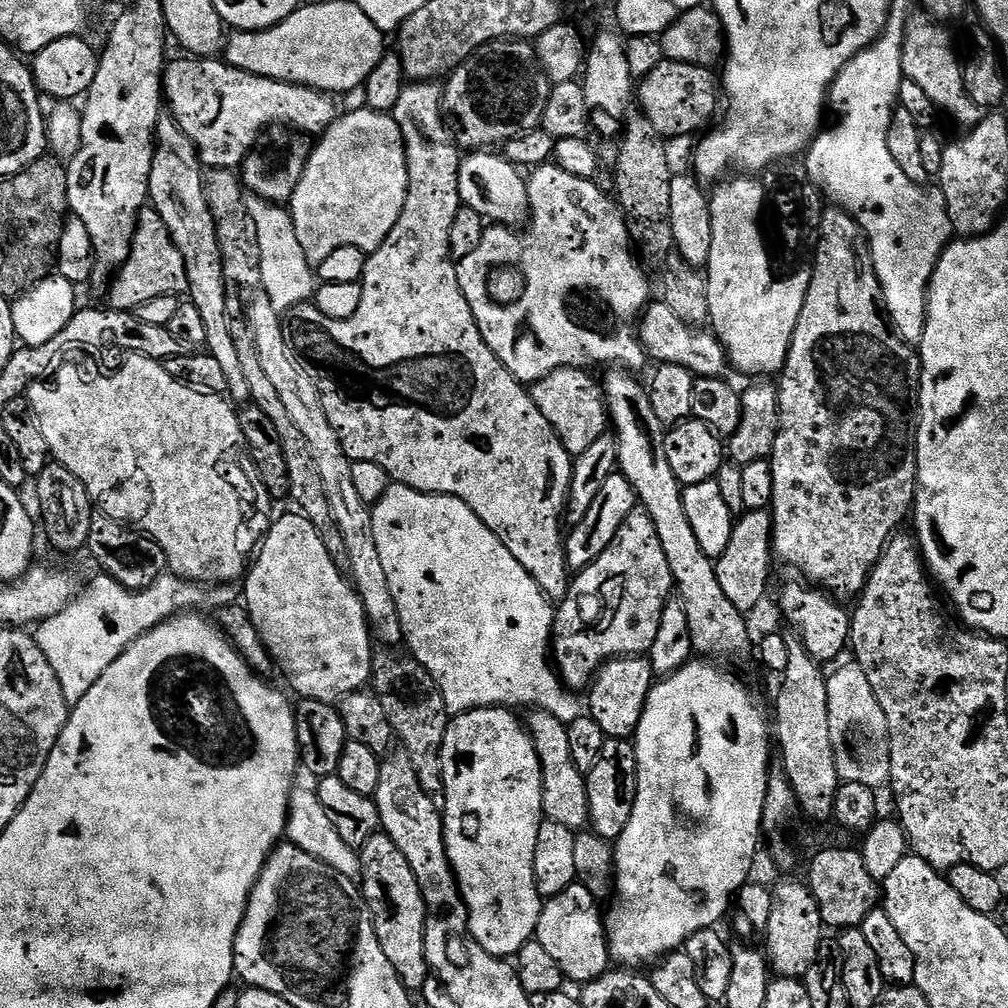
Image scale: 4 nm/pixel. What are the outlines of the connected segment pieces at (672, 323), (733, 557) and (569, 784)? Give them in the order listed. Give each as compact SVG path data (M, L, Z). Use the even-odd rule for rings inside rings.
M649 303L642 313L638 331L645 353L651 359L653 356L661 365L680 365L695 377L703 379L717 379L724 374L725 368L728 368L727 353L715 335L700 328L690 327L680 320L666 303Z
M745 511L733 523L732 533L728 535L728 545L715 561L718 583L722 585L726 598L734 602L739 612L751 614L763 602L764 595L768 592L768 575L772 572L772 564L774 565L771 511Z
M532 710L527 713L526 727L532 737L536 753L540 759L542 770L542 806L547 819L553 820L558 826L566 826L573 830L587 829L588 819L588 781L585 773L578 767L572 757L568 725L562 723L554 714Z

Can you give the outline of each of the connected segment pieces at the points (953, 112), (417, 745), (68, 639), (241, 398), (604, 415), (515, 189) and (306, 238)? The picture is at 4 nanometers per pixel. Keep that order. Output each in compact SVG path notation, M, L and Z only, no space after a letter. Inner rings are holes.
M927 14L909 15L906 34L904 35L904 49L902 50L902 70L904 78L915 82L921 90L926 90L930 102L941 113L944 112L960 127L967 130L978 126L982 118L982 110L966 94L964 81L964 66L961 53L956 53L956 40L947 32L943 23L937 22Z
M380 650L372 657L372 679L371 687L374 689L376 697L382 702L382 710L390 722L393 733L402 743L403 751L407 752L408 757L414 762L414 770L418 774L418 782L422 782L422 790L433 798L439 797L444 790L442 782L442 766L440 765L440 747L442 738L448 729L450 713L448 707L444 705L442 694L434 682L434 678L426 671L422 665L413 660L411 655L395 656L392 650Z
M165 572L142 591L124 588L116 579L97 573L90 586L58 614L41 621L35 629L36 644L56 669L59 679L70 687L73 697L84 695L125 650L144 633L183 611L219 611L243 599L241 579L230 583L194 582Z
M161 113L156 123L151 174L148 179L149 199L186 262L188 296L190 302L198 307L206 325L205 347L225 372L229 399L235 405L242 406L251 401L252 389L242 371L227 322L225 298L228 287L225 282L224 259L221 256L216 223L206 202L205 179L204 164L198 147L181 131L180 125L169 113Z
M556 368L530 388L538 410L546 414L546 422L550 422L552 429L559 434L560 440L573 458L590 450L590 446L594 446L594 442L605 435L610 424L601 381L595 380L590 373L591 371L582 368Z
M476 150L460 162L458 190L460 203L470 210L478 210L485 221L496 226L524 226L529 223L528 182L518 176L517 165L492 150Z
M361 106L357 112L337 115L319 140L320 145L311 149L306 170L290 201L294 230L306 258L313 266L330 258L338 246L358 246L364 252L371 253L398 222L408 193L408 158L404 139L398 122L394 122L391 114Z

